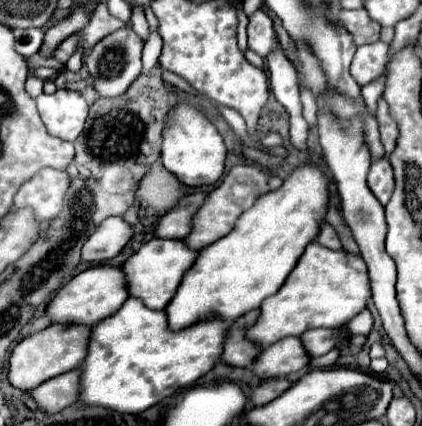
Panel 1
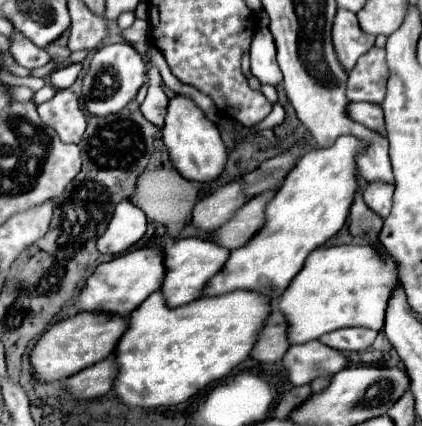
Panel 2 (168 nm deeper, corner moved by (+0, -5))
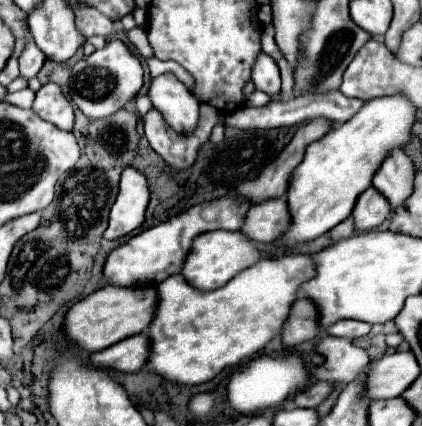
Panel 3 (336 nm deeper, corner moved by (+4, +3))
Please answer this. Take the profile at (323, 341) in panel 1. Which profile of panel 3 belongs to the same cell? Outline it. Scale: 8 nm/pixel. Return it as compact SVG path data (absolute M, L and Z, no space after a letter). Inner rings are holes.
M339 320L333 326L325 328L327 334L331 334L331 336L343 336L343 338L349 338L349 340L367 336L369 330L371 330L371 326L367 322L359 322L359 320Z

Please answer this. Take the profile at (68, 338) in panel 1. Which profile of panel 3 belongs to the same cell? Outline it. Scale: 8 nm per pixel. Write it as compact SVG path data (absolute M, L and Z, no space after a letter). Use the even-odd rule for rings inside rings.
M105 286L89 294L87 298L79 300L67 310L63 320L63 334L79 350L85 350L85 352L103 350L123 338L143 332L149 326L155 300L157 300L155 286L141 286L141 288Z

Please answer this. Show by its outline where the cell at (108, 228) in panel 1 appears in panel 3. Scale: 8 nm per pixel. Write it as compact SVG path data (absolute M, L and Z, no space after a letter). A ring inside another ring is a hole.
M125 168L119 182L119 196L109 214L109 228L105 230L105 240L119 240L133 230L137 230L145 220L145 210L149 202L149 188L145 176L135 168Z

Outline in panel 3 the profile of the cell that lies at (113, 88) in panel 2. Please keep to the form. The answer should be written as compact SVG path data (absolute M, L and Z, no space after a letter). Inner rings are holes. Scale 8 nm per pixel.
M111 38L105 48L95 50L89 58L79 60L71 72L69 96L73 104L89 118L105 118L123 108L143 86L143 68L139 58L123 40Z

